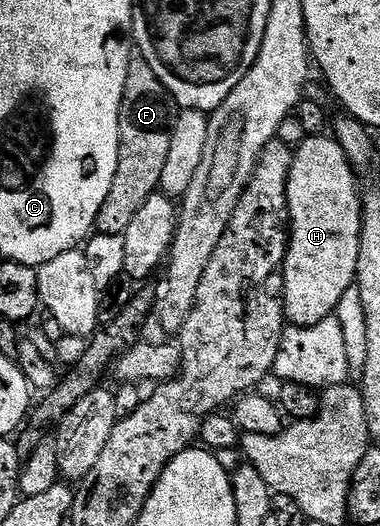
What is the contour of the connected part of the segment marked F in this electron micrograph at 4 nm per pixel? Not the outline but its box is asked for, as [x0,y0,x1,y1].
[94,55,177,236]

